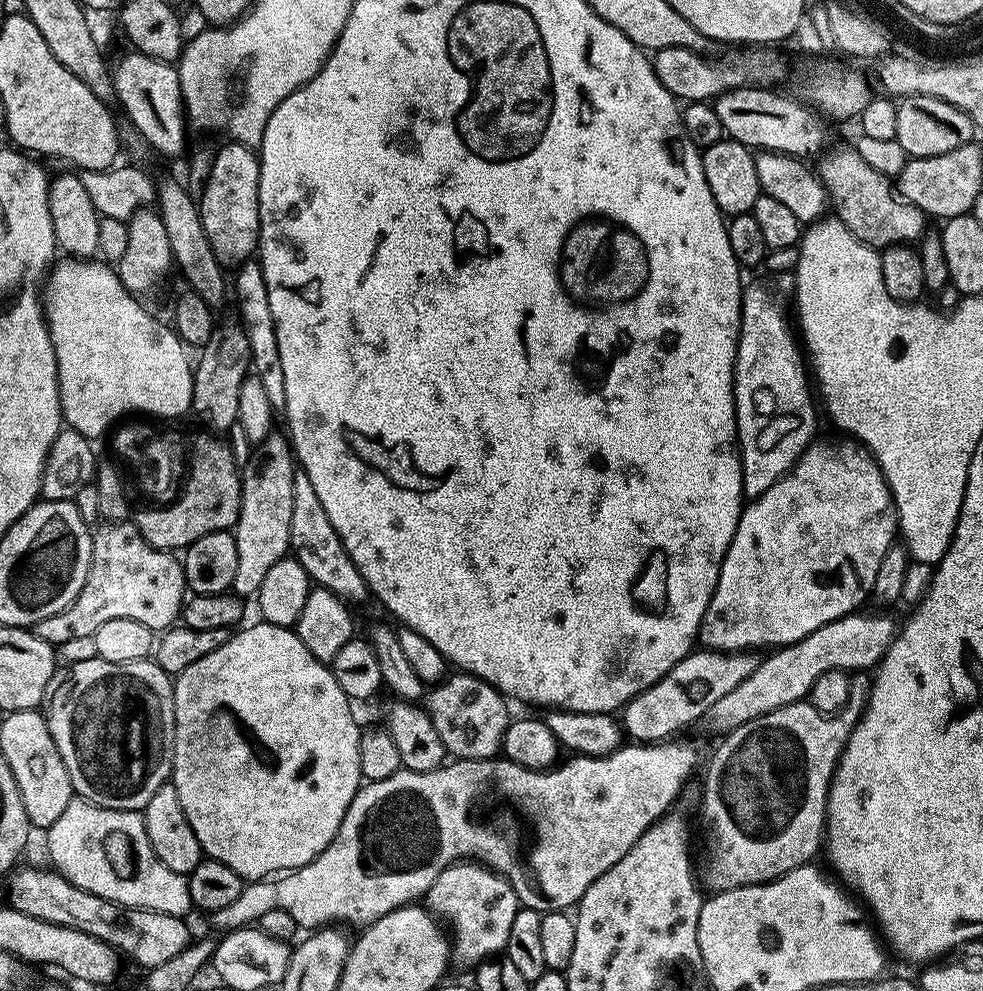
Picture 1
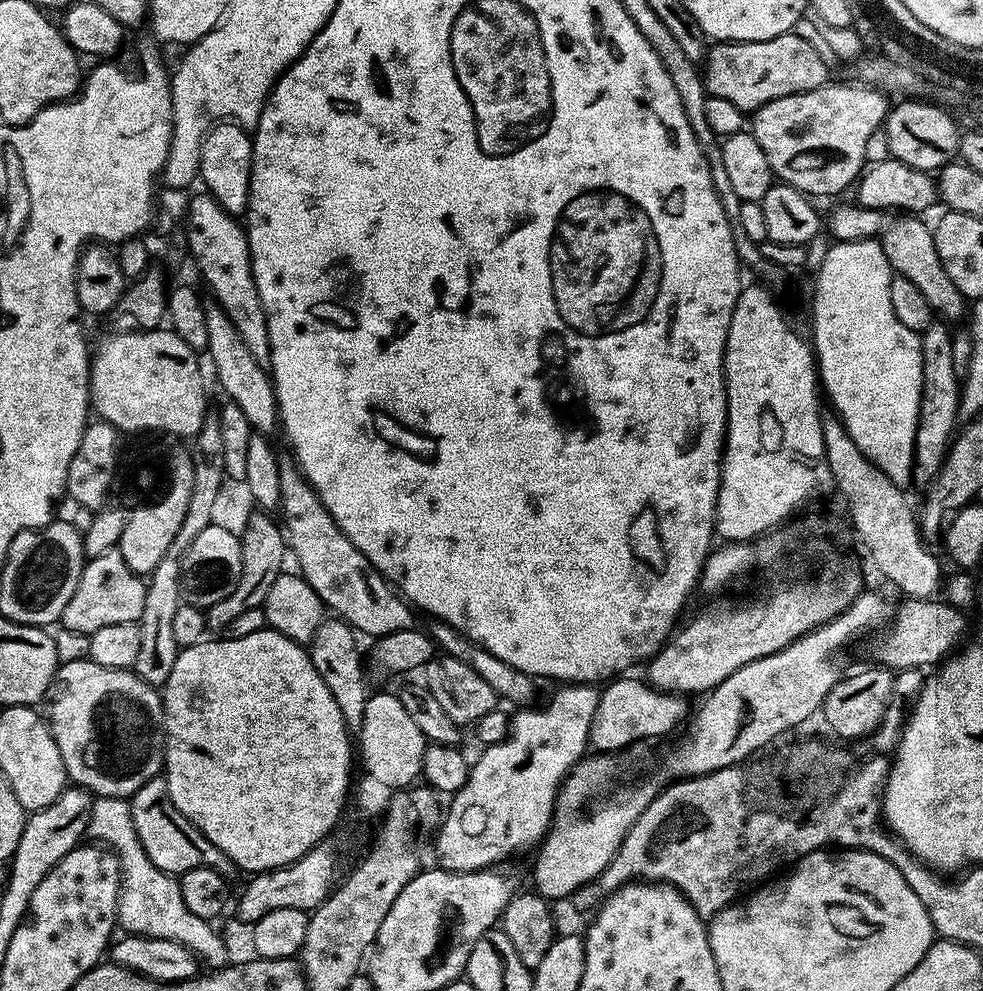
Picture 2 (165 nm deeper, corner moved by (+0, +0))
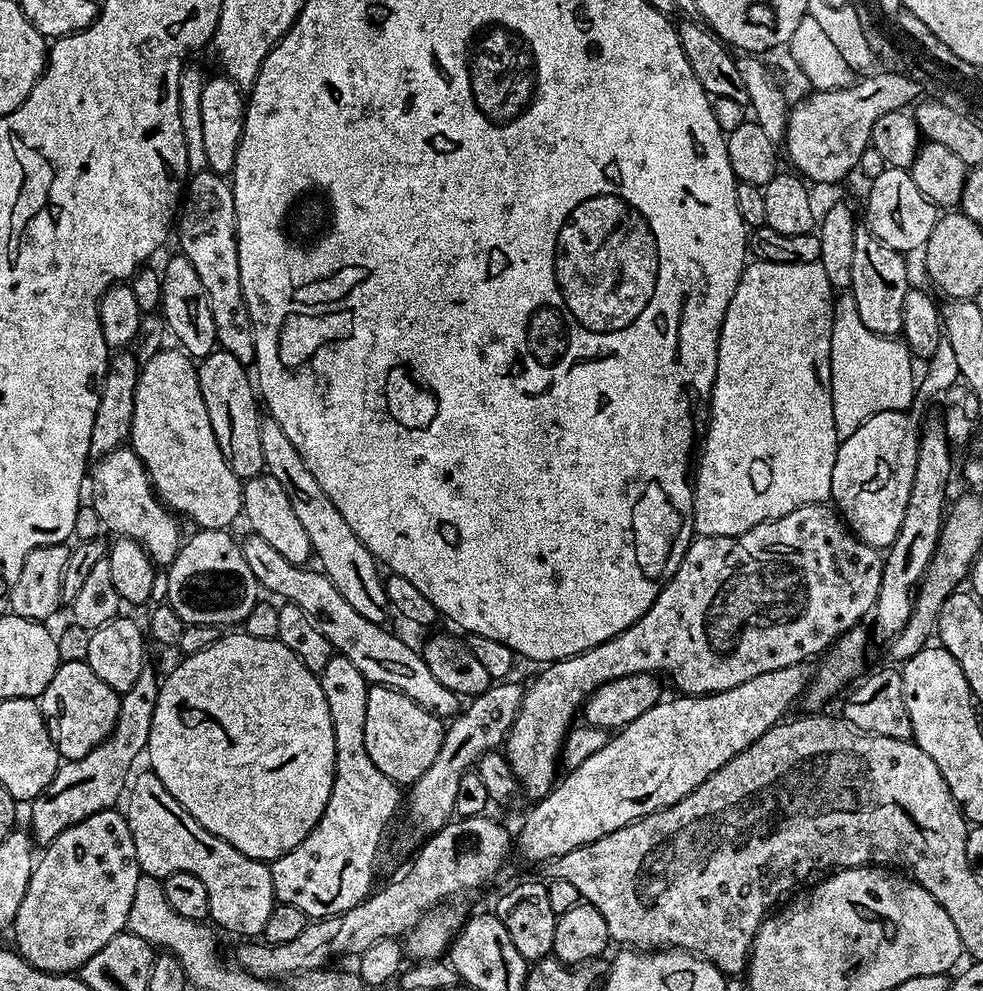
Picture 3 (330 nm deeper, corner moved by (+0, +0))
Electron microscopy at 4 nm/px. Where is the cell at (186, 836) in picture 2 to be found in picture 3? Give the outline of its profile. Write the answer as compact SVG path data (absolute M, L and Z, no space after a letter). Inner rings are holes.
M143 771L135 773L130 784L130 791L126 796L126 804L128 800L126 815L130 834L134 838L134 854L137 862L140 863L141 873L146 876L163 878L175 872L189 872L194 874L194 878L202 878L206 886L206 894L210 894L208 914L211 923L217 929L225 928L226 931L240 936L236 938L259 937L264 931L267 920L270 919L270 910L278 903L274 894L271 867L263 860L255 860L242 854L242 850L234 850L230 842L210 834L210 830L206 830L206 826L202 826L194 819L178 802L178 798L174 798L174 794L170 794L170 790L162 786L162 782L152 771Z

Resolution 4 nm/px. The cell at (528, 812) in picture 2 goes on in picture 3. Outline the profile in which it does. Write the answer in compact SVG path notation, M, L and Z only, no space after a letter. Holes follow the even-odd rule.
M827 503L807 504L777 520L764 519L761 524L746 530L740 536L697 535L693 539L692 545L686 550L678 570L674 570L672 577L661 587L658 598L654 598L650 610L646 610L646 614L642 614L642 618L638 618L638 622L634 622L634 626L630 626L624 632L619 632L614 638L610 638L582 654L571 656L565 660L555 660L552 664L547 665L541 671L544 673L532 685L529 683L525 687L522 706L518 710L518 718L512 729L508 731L507 741L502 748L504 755L508 757L512 775L516 777L523 795L525 792L526 795L532 796L531 798L542 797L557 783L556 764L558 768L558 761L562 756L564 740L568 736L568 730L573 727L574 721L577 719L575 716L578 716L584 701L588 699L588 695L596 687L602 686L614 678L622 678L626 674L634 674L635 672L650 672L653 674L665 672L672 679L672 684L676 687L675 691L677 693L690 696L710 696L713 692L721 692L722 690L730 690L734 686L742 686L742 682L750 682L750 678L758 678L758 674L770 674L770 670L782 670L782 666L794 666L795 664L811 661L811 656L817 655L816 657L819 657L821 653L832 647L838 637L857 627L861 623L860 619L867 612L869 615L876 607L884 562L881 553L877 549L864 544L851 531L848 524L831 507L829 509L828 507Z

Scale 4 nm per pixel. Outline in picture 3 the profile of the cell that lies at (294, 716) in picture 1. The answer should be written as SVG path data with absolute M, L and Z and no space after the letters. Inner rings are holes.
M236 630L233 636L221 635L214 646L206 646L206 650L198 650L198 654L184 656L181 664L167 677L163 677L158 706L154 706L154 722L150 726L150 738L146 749L147 767L178 798L178 802L196 819L210 834L230 842L234 850L242 850L255 860L271 862L284 856L314 830L316 823L322 818L322 810L326 810L326 802L330 798L330 790L334 782L334 726L330 722L330 706L326 702L326 694L322 694L322 686L317 673L310 671L281 640L266 638L250 638L244 631Z

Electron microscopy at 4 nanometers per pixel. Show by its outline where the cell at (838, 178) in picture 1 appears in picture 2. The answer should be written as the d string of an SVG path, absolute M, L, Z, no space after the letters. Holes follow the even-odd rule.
M908 214L903 218L905 220L896 220L893 224L891 221L879 237L880 245L890 262L893 273L902 278L910 278L910 282L914 282L914 286L918 286L919 292L925 296L926 302L930 302L933 313L939 319L945 322L960 320L963 316L965 319L966 298L954 286L954 282L950 282L950 274L946 274L946 266L942 266L938 258L932 228L924 225L920 221L923 219L915 215Z

